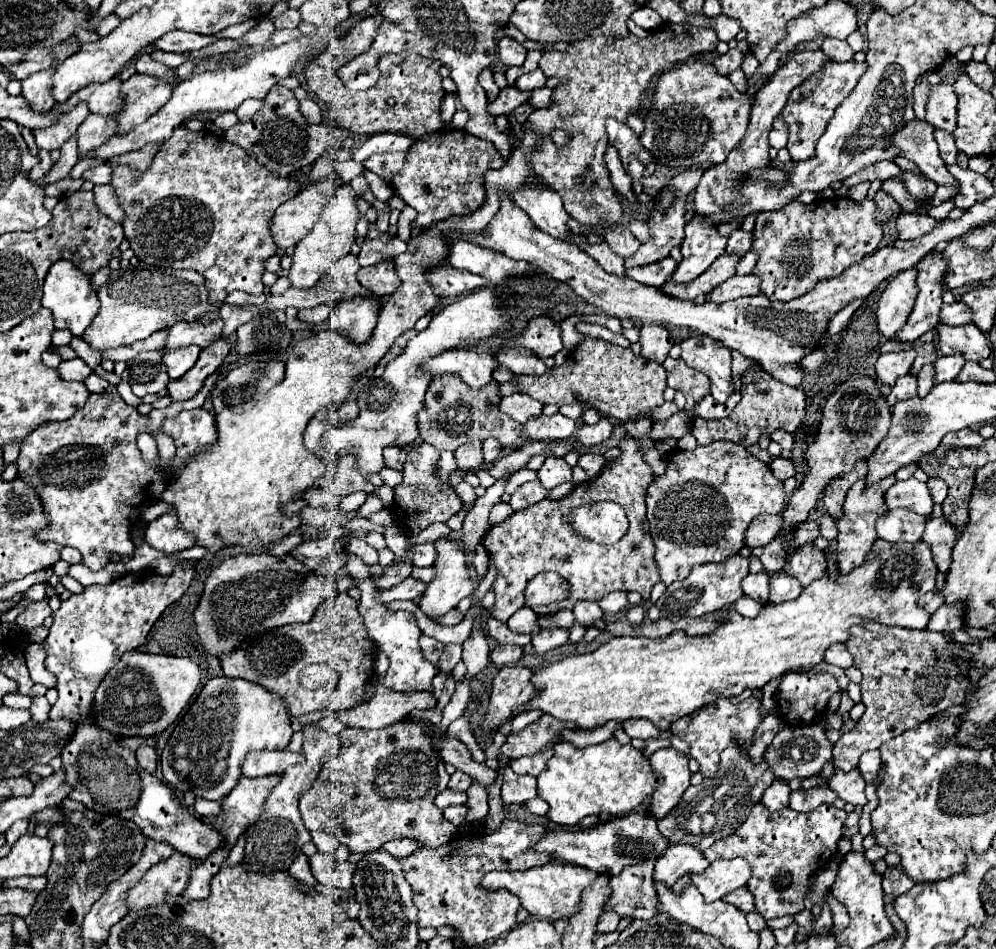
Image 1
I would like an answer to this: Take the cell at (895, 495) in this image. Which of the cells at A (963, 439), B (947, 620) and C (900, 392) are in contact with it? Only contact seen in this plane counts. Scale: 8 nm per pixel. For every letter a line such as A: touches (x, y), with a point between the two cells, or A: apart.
A: apart
B: apart
C: apart

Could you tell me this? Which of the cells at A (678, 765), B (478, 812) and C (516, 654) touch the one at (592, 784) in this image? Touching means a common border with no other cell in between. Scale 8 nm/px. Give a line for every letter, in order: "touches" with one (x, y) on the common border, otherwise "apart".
A: touches (656, 774)
B: apart
C: apart

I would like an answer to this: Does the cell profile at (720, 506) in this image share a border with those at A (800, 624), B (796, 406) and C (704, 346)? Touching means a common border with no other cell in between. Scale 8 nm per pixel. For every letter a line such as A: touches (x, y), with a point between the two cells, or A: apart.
A: apart
B: touches (726, 440)
C: apart

